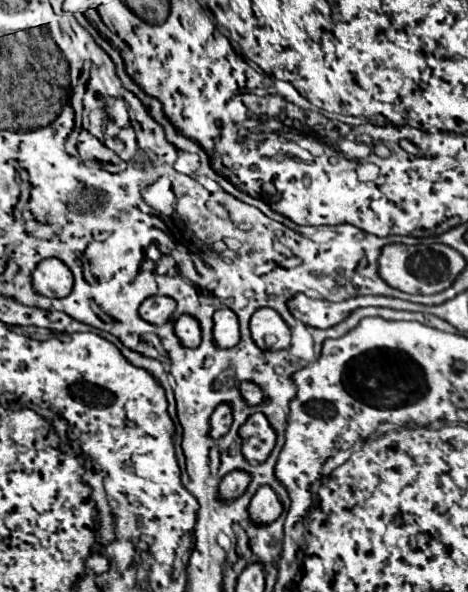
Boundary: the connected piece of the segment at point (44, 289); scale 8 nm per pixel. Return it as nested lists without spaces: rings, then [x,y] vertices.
[[[47,258],[37,264],[33,272],[33,286],[43,296],[63,298],[73,288],[73,274],[59,258]]]

